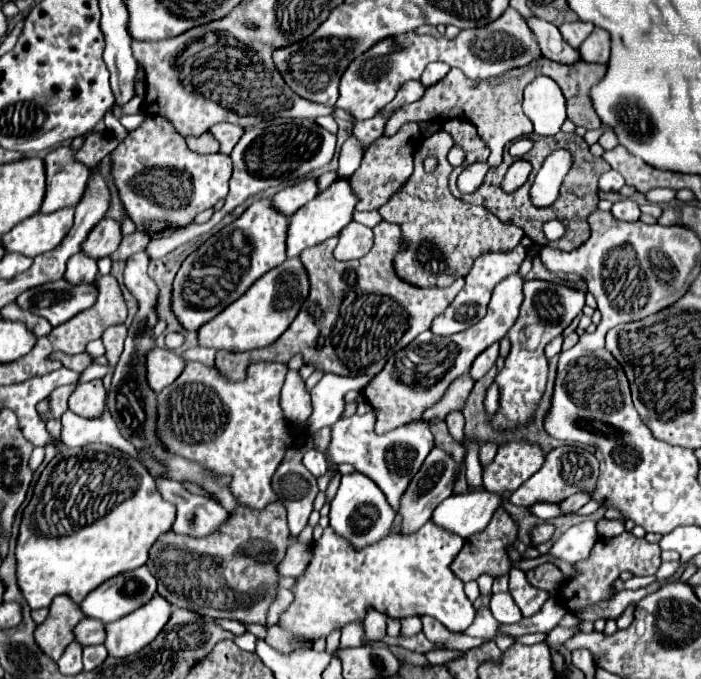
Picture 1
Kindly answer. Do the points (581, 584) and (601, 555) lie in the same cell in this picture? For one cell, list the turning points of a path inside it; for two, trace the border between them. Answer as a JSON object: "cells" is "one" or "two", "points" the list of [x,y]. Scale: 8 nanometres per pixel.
{"cells":"one","points":[[590,570]]}

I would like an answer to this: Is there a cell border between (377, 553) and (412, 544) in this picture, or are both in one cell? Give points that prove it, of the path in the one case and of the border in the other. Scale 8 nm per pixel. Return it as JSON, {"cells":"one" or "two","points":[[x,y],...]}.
{"cells":"one","points":[[400,560]]}

